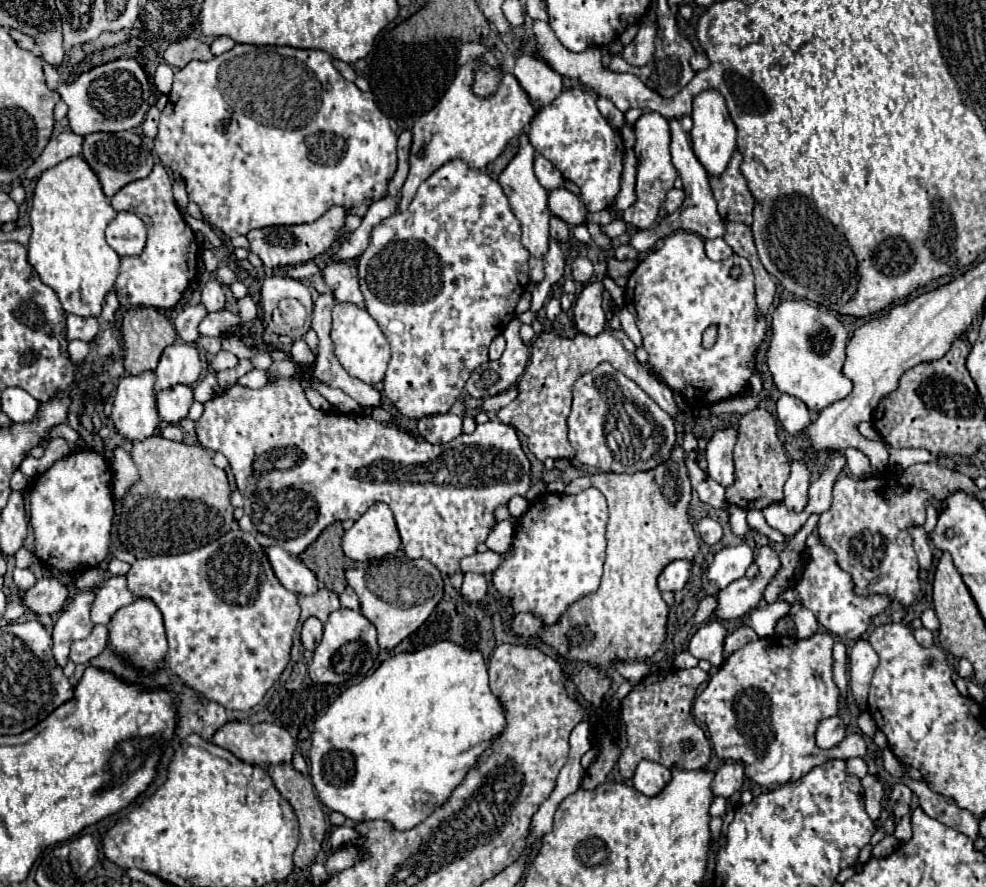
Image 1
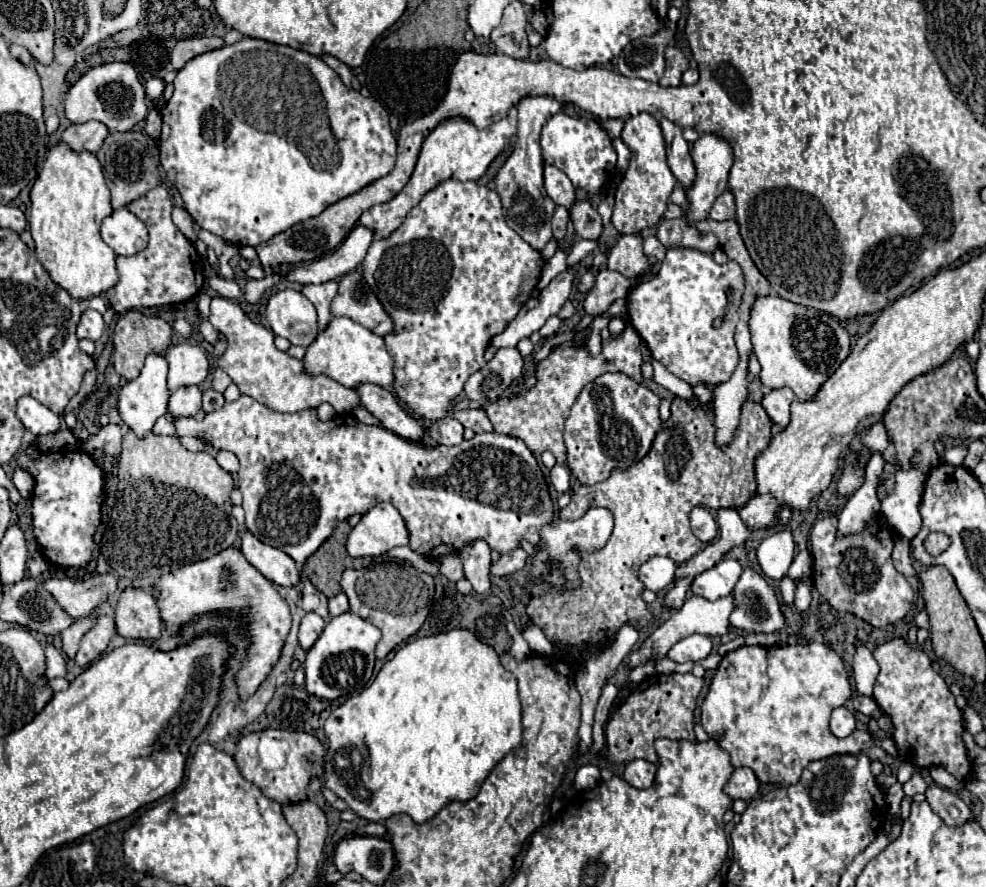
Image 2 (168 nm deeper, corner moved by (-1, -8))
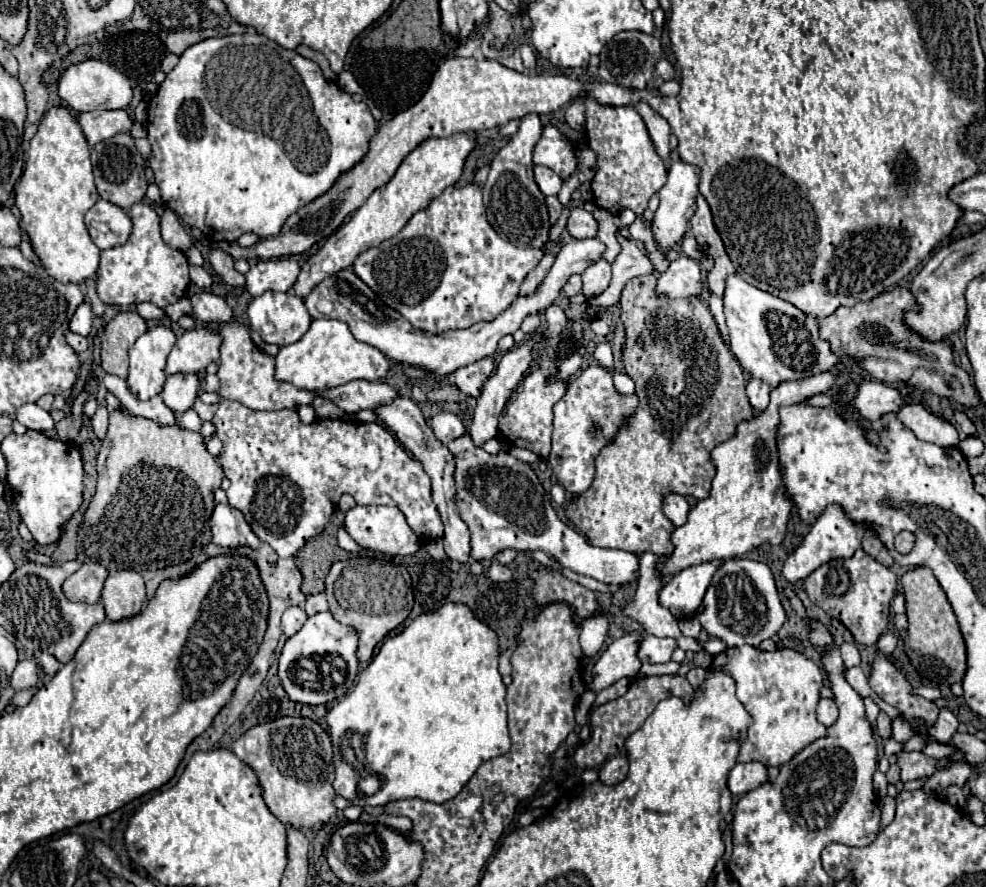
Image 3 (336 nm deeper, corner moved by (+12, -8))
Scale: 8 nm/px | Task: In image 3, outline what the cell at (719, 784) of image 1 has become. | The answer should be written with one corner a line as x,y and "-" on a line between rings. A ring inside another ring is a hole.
753,761
753,763
737,763
729,771
727,787
733,795
743,795
747,791
757,789
767,781
767,767

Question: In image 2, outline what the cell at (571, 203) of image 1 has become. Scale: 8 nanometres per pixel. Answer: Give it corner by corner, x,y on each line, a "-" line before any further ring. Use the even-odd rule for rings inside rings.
576,201
570,215
578,237
596,241
602,235
602,217
588,201

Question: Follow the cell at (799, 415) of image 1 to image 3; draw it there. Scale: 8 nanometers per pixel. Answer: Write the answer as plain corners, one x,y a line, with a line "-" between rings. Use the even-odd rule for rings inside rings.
751,379
747,383
747,397
749,397
749,403
753,405
755,411
767,409
769,393
771,393
771,387
767,383
763,383
761,379

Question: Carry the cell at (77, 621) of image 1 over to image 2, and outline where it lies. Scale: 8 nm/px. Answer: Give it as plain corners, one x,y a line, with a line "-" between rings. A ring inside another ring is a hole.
54,645
46,647
46,671
44,677
46,679
54,679
54,677
64,677
66,675
66,657
60,649
54,649

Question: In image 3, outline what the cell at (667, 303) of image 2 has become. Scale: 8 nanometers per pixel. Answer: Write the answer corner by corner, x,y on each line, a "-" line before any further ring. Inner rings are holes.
681,255
673,263
669,263
667,271
657,279
655,293
665,295
667,299
701,297
703,279
699,263
687,255

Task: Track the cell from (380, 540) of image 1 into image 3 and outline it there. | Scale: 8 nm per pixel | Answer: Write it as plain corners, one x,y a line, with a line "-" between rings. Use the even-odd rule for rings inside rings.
357,505
347,511
345,515
345,529
351,539
355,539
359,545
379,551
379,553
389,553
389,555
413,555
421,543
419,537
411,531
407,525
403,513
395,507
385,507
385,505

